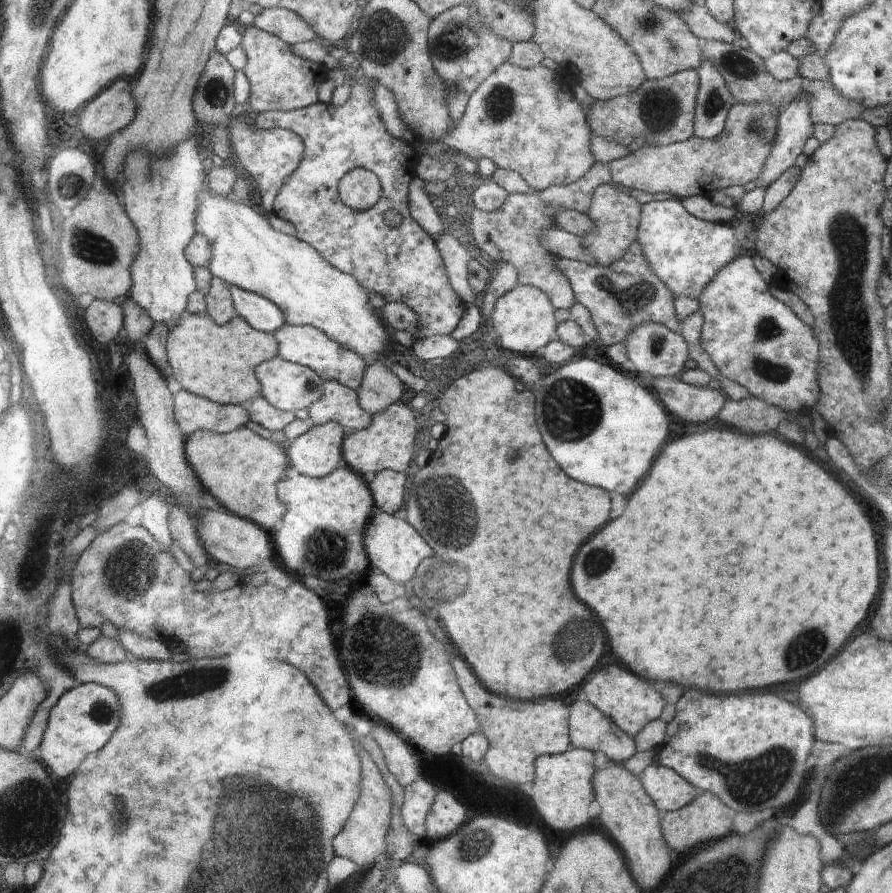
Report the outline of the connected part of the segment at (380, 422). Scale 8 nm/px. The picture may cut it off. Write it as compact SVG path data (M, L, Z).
M390 404L384 412L374 415L373 425L368 429L353 431L346 438L345 459L348 466L352 466L358 474L376 474L380 470L390 469L404 473L408 464L412 462L412 450L416 440L416 418L412 408L407 405Z

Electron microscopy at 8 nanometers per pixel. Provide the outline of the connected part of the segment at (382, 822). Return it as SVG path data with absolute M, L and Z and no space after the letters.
M368 752L362 754L362 798L358 798L358 806L354 806L354 814L350 814L350 826L341 830L338 838L334 838L334 850L338 856L349 858L354 864L370 866L374 860L386 852L386 836L390 830L390 812L392 812L392 794L382 774L378 774L376 764L370 760Z

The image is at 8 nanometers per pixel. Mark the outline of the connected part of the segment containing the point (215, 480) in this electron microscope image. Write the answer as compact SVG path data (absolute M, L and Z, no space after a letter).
M243 424L229 433L198 430L188 437L187 453L205 488L232 513L257 522L264 530L276 533L282 528L286 504L278 500L276 482L286 470L286 454L271 440L264 440Z

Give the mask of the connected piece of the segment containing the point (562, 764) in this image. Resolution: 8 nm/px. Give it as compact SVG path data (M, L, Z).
M588 749L566 750L564 754L545 754L537 758L538 782L534 782L530 794L542 818L554 830L578 830L588 824L588 806L594 800L590 778L596 775L592 760L594 754Z

